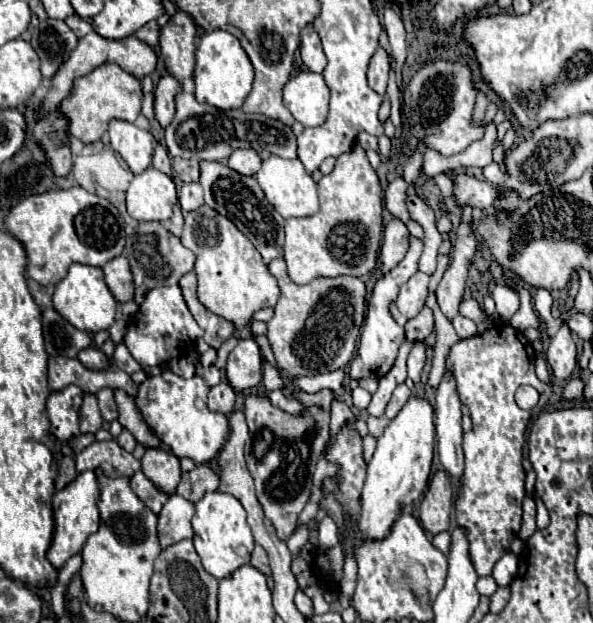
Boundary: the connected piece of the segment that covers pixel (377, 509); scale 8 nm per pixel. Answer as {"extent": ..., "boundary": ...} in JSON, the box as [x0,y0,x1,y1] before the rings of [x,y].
{"extent":[361,395,435,537],"boundary":[[[411,395],[401,407],[395,419],[385,427],[377,439],[377,449],[367,465],[365,487],[361,493],[361,533],[363,537],[387,537],[391,521],[399,517],[399,509],[409,509],[411,503],[425,491],[431,459],[435,449],[435,425],[433,425],[433,407],[421,395]]]}

